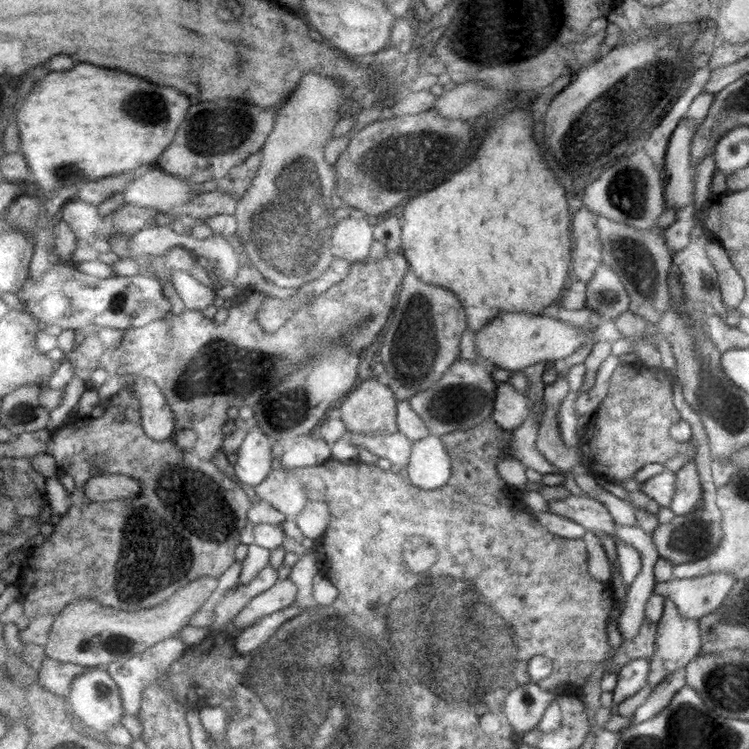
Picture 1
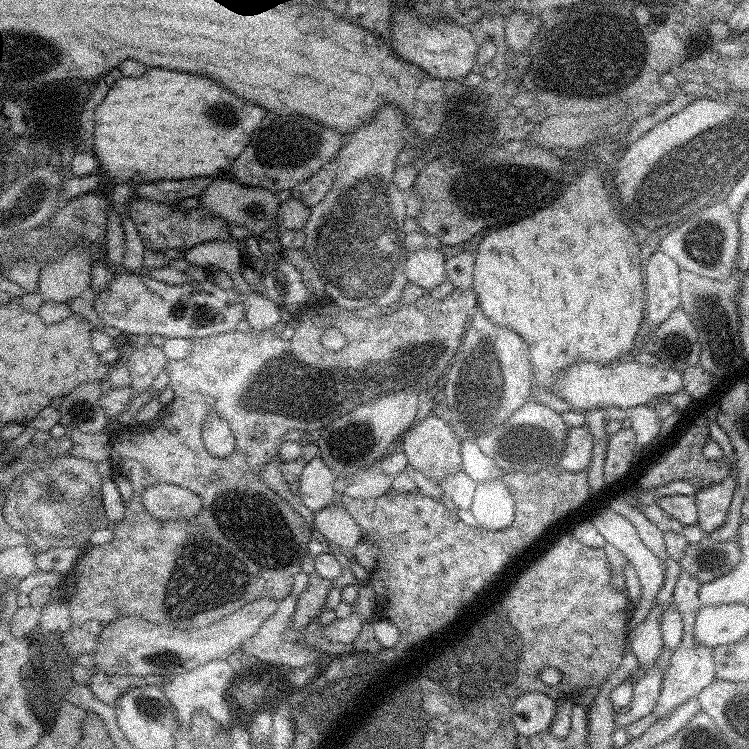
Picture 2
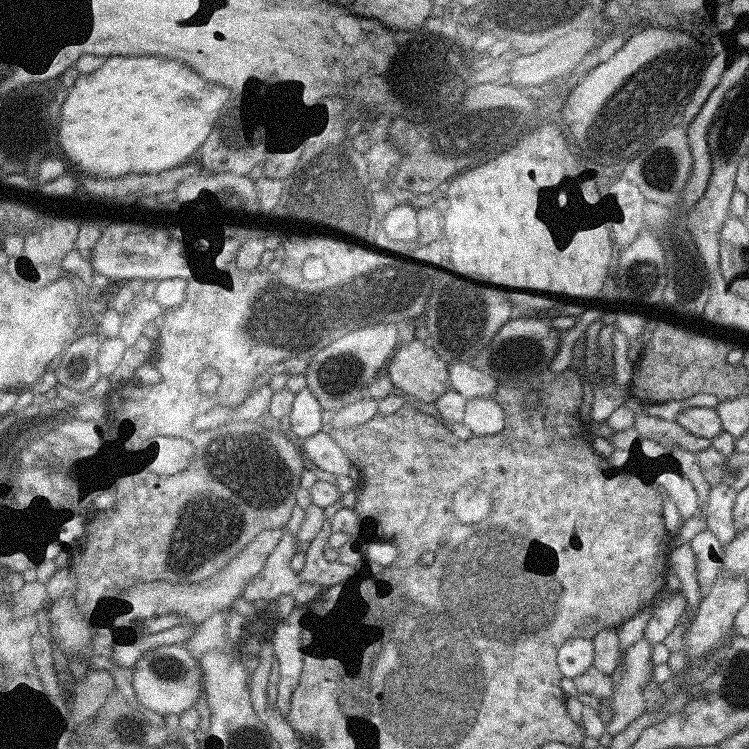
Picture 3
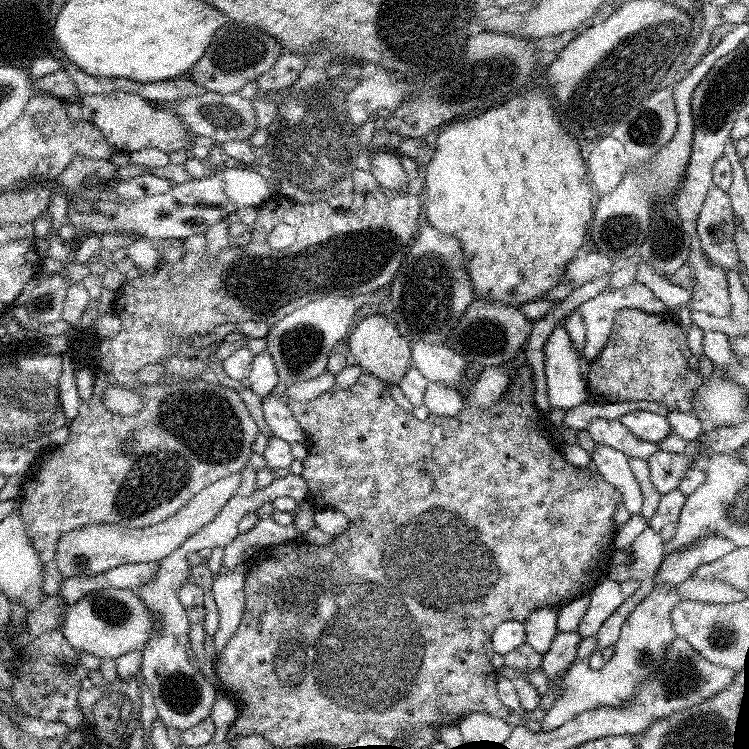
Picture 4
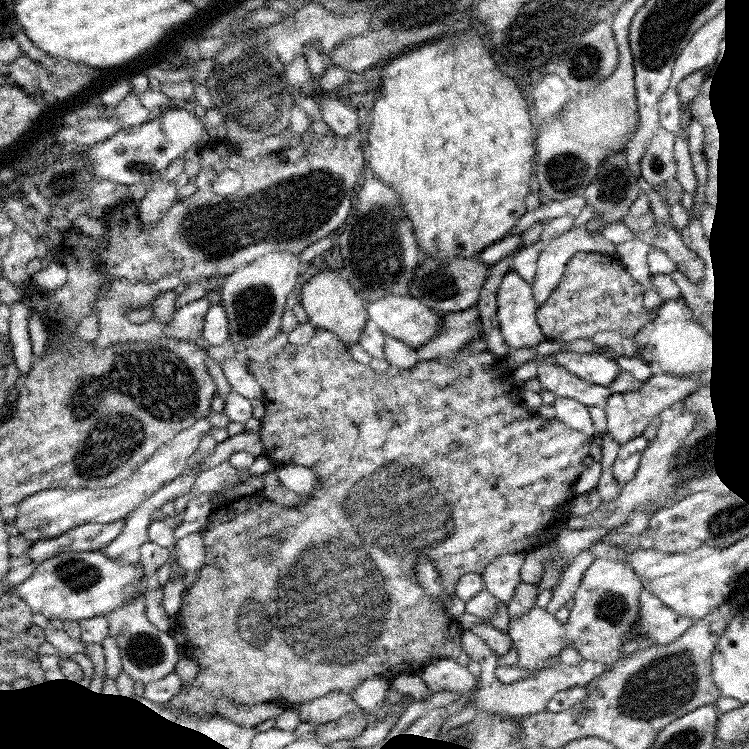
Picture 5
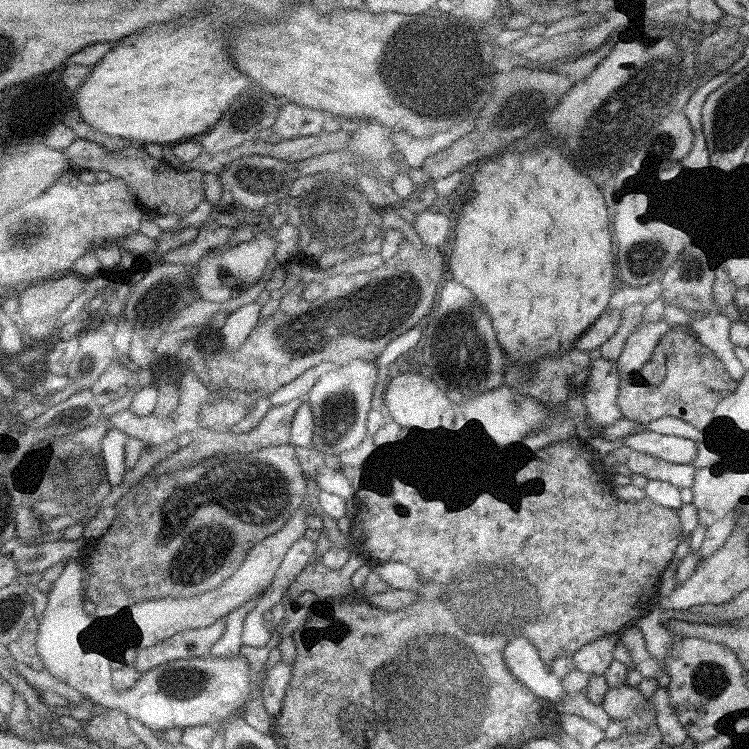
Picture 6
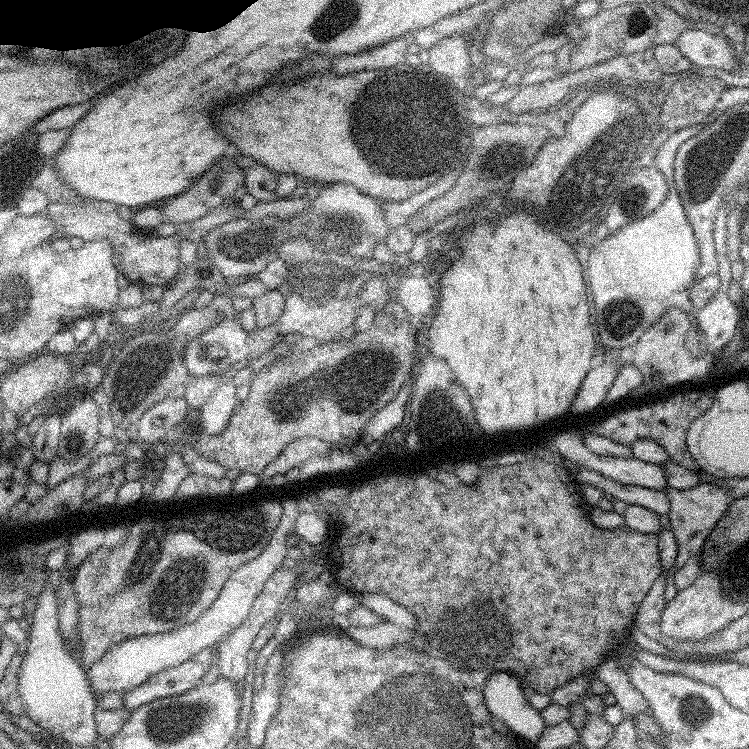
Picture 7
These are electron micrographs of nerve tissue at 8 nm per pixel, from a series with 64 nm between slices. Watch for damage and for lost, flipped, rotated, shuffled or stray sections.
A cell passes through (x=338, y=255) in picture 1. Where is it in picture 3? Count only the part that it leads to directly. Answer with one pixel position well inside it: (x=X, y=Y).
(x=400, y=223)

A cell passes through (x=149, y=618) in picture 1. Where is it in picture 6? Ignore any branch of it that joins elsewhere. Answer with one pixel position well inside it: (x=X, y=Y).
(x=148, y=623)

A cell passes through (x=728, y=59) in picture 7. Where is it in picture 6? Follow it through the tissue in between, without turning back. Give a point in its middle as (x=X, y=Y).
(x=743, y=0)

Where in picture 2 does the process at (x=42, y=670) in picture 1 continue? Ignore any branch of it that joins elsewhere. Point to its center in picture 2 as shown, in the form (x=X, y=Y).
(x=107, y=689)

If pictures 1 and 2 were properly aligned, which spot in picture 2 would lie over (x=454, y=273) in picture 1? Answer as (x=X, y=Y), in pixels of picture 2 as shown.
(x=524, y=309)

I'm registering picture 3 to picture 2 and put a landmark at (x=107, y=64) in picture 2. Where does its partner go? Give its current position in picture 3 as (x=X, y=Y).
(x=65, y=58)

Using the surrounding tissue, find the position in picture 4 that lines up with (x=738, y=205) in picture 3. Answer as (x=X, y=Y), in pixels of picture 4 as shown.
(x=722, y=171)

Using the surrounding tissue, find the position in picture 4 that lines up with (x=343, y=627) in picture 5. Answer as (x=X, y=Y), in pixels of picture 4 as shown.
(x=379, y=674)

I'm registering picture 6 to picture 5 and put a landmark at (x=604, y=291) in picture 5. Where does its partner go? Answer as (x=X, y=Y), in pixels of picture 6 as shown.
(x=687, y=370)

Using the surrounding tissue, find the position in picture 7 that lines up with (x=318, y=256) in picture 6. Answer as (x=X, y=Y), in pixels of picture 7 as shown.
(x=295, y=324)

